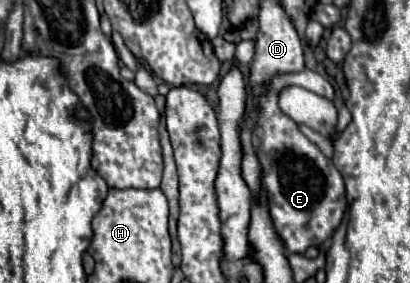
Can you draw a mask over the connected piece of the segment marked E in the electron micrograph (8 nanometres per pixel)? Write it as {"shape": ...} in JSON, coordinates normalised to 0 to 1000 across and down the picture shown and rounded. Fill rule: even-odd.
{"shape":[[[741,244],[732,258],[673,265],[644,293],[644,329],[629,343],[629,428],[615,463],[615,519],[639,583],[639,654],[654,710],[654,746],[678,837],[702,894],[741,894],[756,866],[776,873],[810,837],[844,746],[839,640],[815,576],[785,527],[751,498],[727,442],[678,385],[678,322],[693,300],[727,300],[771,322],[795,350],[815,350],[815,307],[771,251]],[[751,788],[751,809],[741,795]]]}

